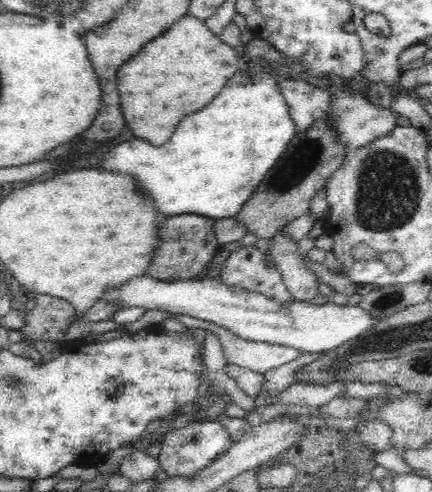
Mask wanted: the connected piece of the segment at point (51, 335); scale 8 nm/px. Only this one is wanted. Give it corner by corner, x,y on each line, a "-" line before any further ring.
36,294
34,297
36,306
28,311
25,317
23,341
33,346
30,341
60,342
66,335
72,319
74,318
74,307
61,298

